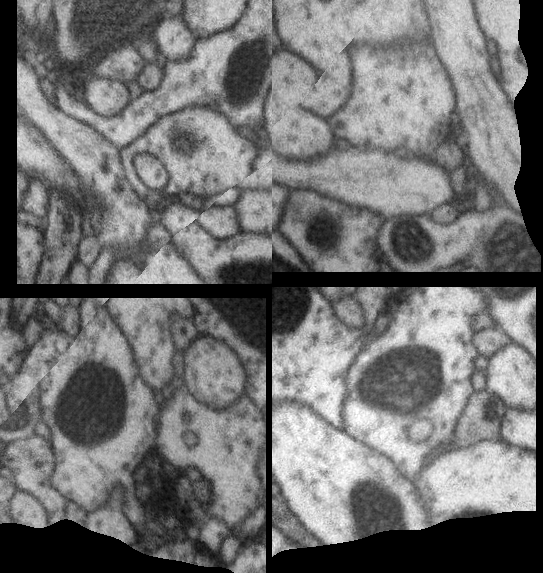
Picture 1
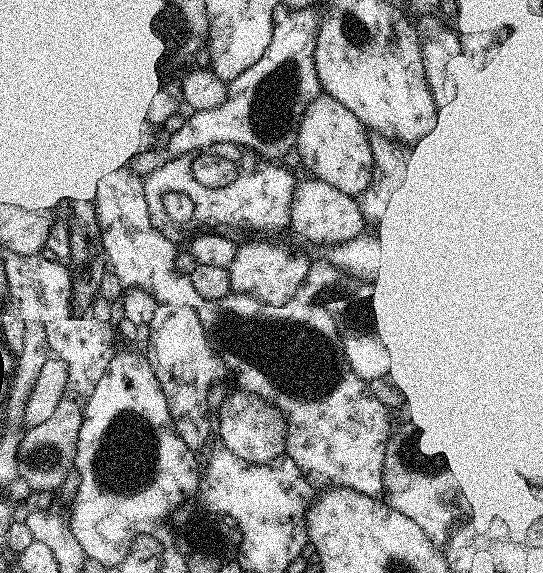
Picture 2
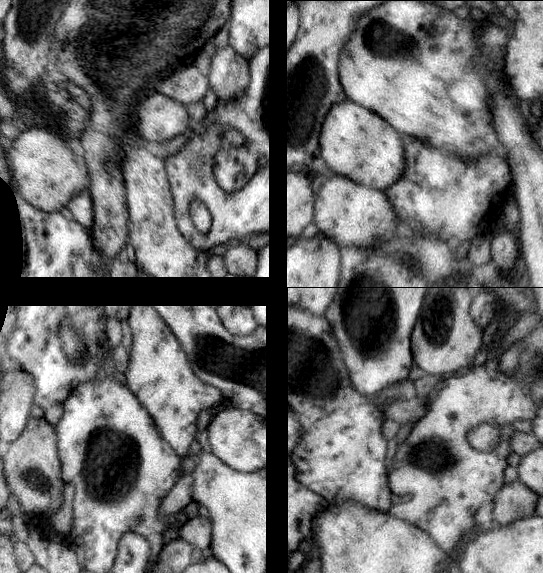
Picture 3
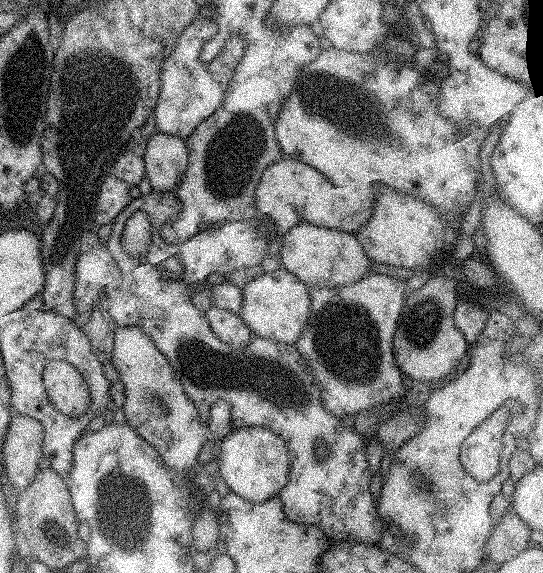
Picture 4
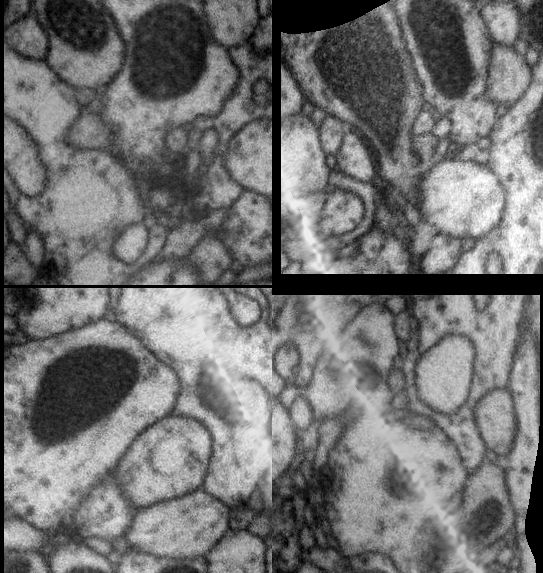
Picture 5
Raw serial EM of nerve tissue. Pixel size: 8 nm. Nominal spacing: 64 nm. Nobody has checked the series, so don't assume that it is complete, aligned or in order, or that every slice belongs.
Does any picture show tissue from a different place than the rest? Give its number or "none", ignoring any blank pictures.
none

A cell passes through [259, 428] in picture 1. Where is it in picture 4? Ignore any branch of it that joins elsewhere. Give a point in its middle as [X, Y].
[272, 555]

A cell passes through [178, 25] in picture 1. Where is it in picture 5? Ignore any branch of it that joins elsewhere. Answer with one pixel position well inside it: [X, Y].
[295, 143]

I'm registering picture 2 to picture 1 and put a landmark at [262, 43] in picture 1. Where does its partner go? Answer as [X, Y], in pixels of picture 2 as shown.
[285, 74]

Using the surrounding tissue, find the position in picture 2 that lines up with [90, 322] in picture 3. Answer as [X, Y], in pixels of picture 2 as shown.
[86, 312]

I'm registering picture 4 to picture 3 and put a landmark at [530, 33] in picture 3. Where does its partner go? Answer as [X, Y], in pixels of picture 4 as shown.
[457, 73]

